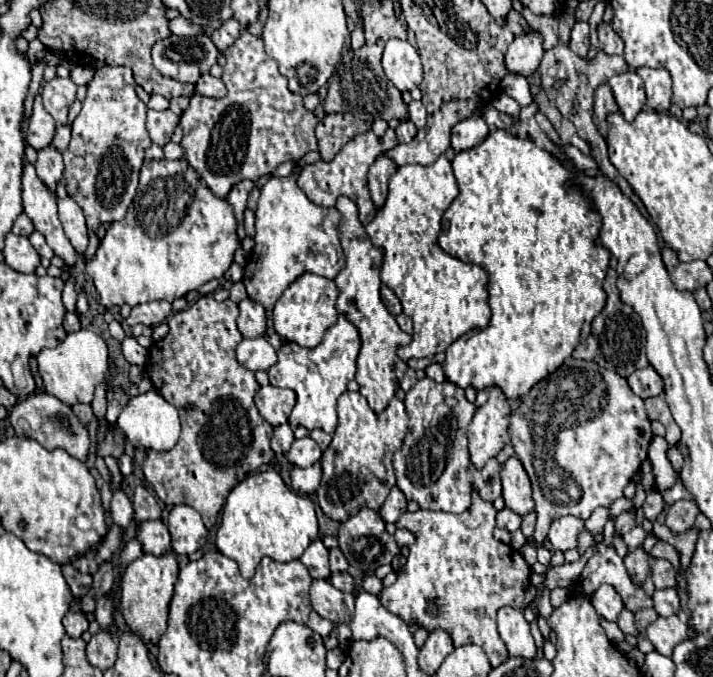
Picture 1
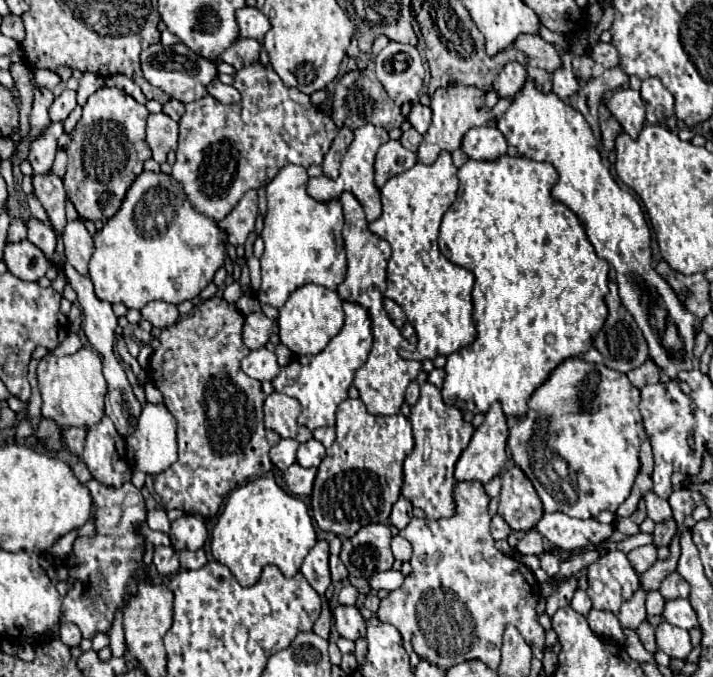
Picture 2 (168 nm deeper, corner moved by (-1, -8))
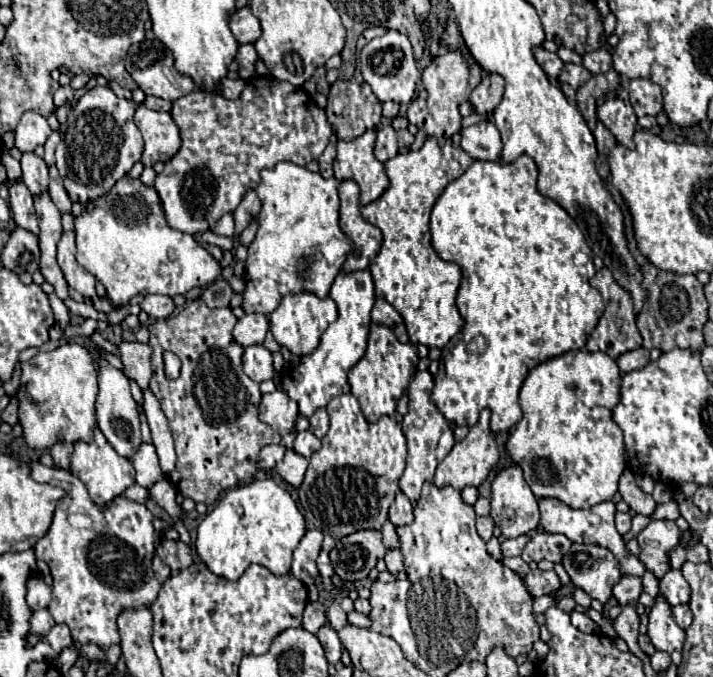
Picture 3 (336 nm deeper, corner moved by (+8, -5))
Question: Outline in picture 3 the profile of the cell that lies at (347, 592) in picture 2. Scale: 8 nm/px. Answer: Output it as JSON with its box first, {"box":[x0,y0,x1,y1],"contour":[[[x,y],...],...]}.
{"box":[327,602,347,630],"contour":[[[339,602],[331,604],[331,608],[327,610],[327,618],[329,618],[331,628],[335,628],[335,630],[341,630],[347,624],[347,614],[341,610]]]}

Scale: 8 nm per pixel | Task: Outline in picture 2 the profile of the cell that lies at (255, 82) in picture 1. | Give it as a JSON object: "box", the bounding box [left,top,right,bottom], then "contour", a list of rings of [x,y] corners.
{"box":[172,61,338,221],"contour":[[[256,61],[248,67],[238,69],[234,75],[234,87],[242,95],[238,103],[206,103],[204,109],[200,109],[200,105],[196,105],[198,109],[192,109],[192,103],[186,103],[186,113],[180,119],[176,163],[172,167],[172,177],[184,187],[190,203],[214,221],[222,221],[248,189],[262,187],[266,179],[272,179],[288,163],[302,167],[320,165],[322,157],[330,149],[334,133],[338,133],[334,121],[320,109],[316,109],[310,103],[308,95],[296,95],[294,91],[290,91],[270,65]]]}

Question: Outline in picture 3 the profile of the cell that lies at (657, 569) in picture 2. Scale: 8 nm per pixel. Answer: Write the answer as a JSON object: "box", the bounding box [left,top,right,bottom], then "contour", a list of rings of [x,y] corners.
{"box":[613,578,641,606],"contour":[[[621,578],[613,586],[613,598],[621,606],[627,606],[629,602],[637,602],[639,596],[641,596],[641,578]]]}

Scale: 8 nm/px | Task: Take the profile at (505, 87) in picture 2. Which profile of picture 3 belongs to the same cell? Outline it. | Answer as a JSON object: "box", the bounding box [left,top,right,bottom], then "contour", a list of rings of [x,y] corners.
{"box":[469,74,503,114],"contour":[[[483,74],[483,80],[473,92],[469,94],[469,102],[473,104],[475,112],[491,114],[503,98],[503,78],[495,74]]]}

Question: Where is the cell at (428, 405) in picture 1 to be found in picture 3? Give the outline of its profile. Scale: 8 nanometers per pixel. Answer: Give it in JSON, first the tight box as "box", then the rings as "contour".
{"box":[399,372,455,502],"contour":[[[417,372],[413,382],[409,384],[409,412],[403,416],[403,434],[407,438],[407,466],[405,472],[399,480],[401,492],[411,500],[417,502],[421,494],[421,486],[433,478],[437,464],[447,456],[451,446],[455,444],[453,430],[445,416],[437,410],[437,406],[431,402],[431,386],[433,386],[433,376],[429,372]]]}

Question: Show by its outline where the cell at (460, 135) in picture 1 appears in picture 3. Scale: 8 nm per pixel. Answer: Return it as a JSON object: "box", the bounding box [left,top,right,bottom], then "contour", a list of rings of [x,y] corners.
{"box":[461,120,503,160],"contour":[[[483,120],[479,124],[463,128],[461,134],[463,134],[461,148],[473,160],[499,160],[503,142],[501,142],[499,130],[491,120]]]}

